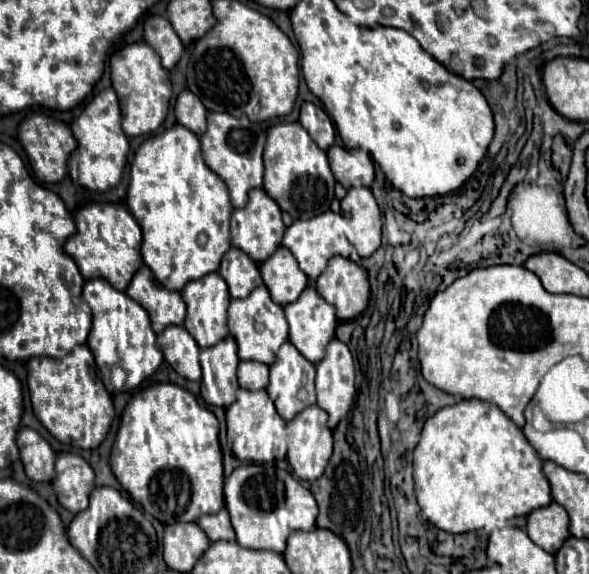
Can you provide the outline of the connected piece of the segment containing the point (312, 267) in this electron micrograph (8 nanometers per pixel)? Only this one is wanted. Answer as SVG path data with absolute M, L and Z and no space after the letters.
M327 211L327 213L321 213L313 219L307 219L307 221L295 221L291 227L287 227L285 231L285 237L283 237L283 245L295 255L295 259L299 261L299 267L301 271L311 279L315 281L327 267L329 259L335 257L335 255L341 255L345 259L349 259L353 247L349 245L347 237L345 237L345 231L343 231L343 217L333 213L333 211Z

